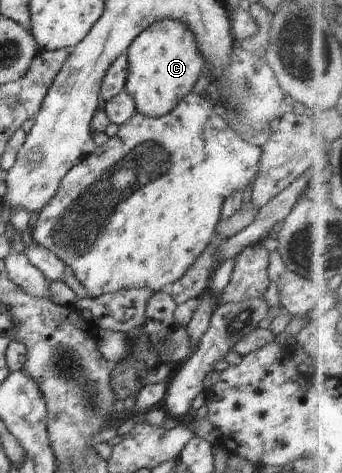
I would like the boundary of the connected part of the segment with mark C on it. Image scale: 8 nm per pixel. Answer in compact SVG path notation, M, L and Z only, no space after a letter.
M158 19L146 27L126 52L128 74L124 92L132 97L136 112L148 117L170 113L180 99L192 92L204 68L204 57L196 45L194 33L186 23L174 19Z

